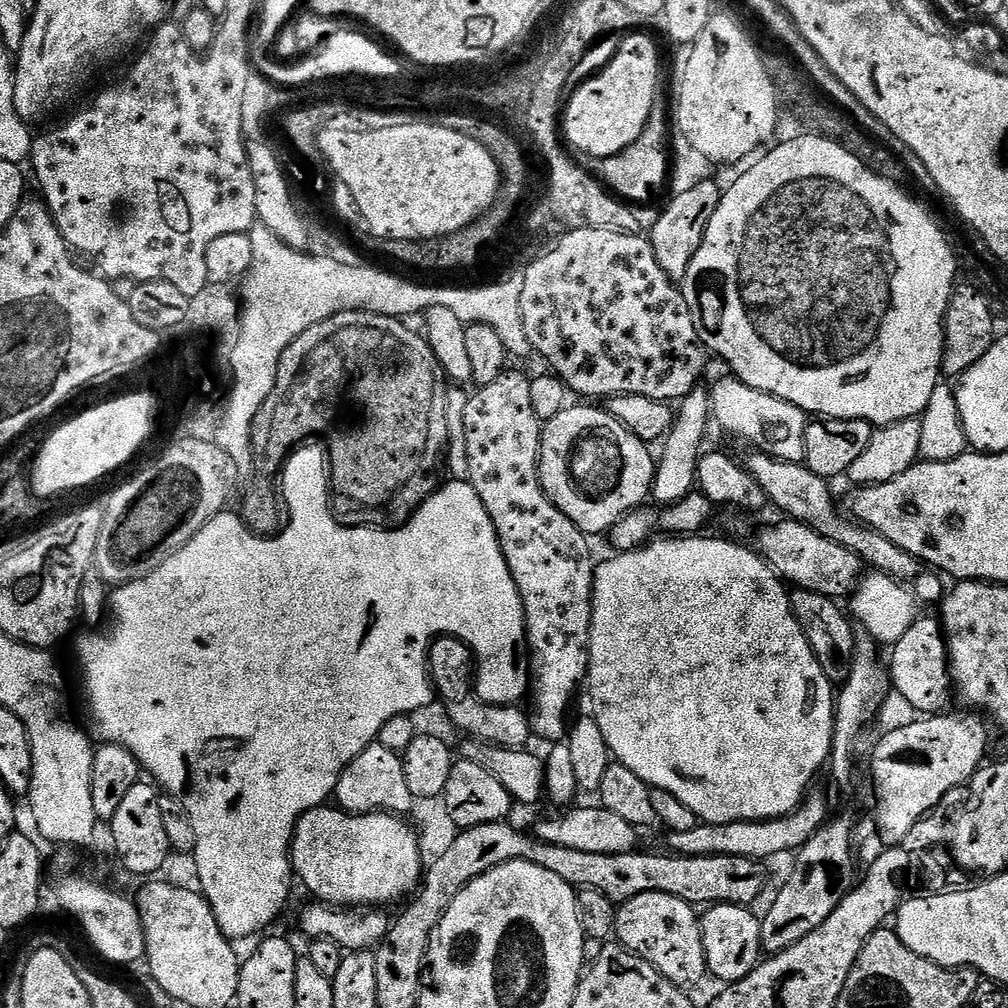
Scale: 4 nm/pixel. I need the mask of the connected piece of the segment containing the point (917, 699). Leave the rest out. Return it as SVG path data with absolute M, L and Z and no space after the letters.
M917 618L910 626L910 630L906 630L906 634L902 634L902 638L898 638L898 642L891 645L892 664L890 663L890 684L896 692L909 704L912 708L917 708L920 714L940 714L945 711L944 708L948 704L948 691L953 691L954 685L952 677L948 670L948 642L944 635L943 627L939 619L924 620Z

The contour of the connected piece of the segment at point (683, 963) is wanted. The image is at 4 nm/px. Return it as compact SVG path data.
M647 892L619 905L614 936L624 947L650 962L669 982L685 990L709 975L702 946L702 930L697 909L682 898L665 892Z

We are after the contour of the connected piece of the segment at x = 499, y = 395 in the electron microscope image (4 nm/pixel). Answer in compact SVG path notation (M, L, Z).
M505 370L498 378L494 378L494 382L479 385L475 389L476 393L469 398L464 404L464 413L462 419L464 421L464 429L466 430L466 454L470 458L470 474L467 483L471 484L472 489L478 494L478 498L482 498L482 506L486 506L486 514L490 514L490 518L494 522L494 530L498 534L498 542L502 546L502 554L506 558L506 562L510 566L510 574L514 578L514 582L520 591L520 597L524 603L524 630L526 633L527 651L532 651L532 660L530 659L530 700L532 696L532 708L530 707L530 719L532 722L532 735L544 740L552 740L551 742L560 742L565 739L566 733L570 728L570 719L568 720L568 707L572 704L572 699L576 696L576 691L582 688L588 675L588 647L590 646L590 622L592 621L592 591L594 590L594 574L596 573L596 564L592 560L592 548L589 537L580 527L570 518L566 518L566 514L562 514L562 510L558 510L558 506L554 506L554 502L550 502L548 495L542 490L542 482L540 481L540 447L542 446L542 422L538 418L538 414L534 414L534 406L530 406L530 386L531 379L520 372L512 372Z

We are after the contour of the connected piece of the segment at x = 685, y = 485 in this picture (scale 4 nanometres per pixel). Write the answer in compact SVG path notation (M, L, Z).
M698 386L690 395L679 401L678 413L675 415L672 428L662 441L664 449L661 450L660 456L658 452L656 460L656 477L652 483L651 499L657 505L673 504L693 491L696 484L696 465L705 447L704 435L708 432L708 424L710 428L712 404L708 400L708 393L707 387Z

